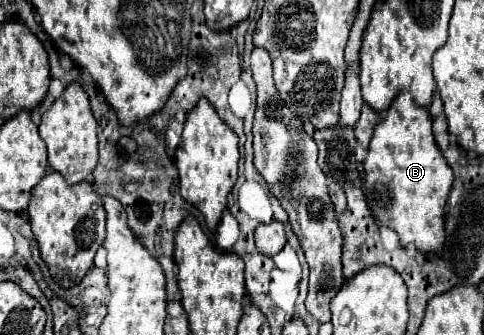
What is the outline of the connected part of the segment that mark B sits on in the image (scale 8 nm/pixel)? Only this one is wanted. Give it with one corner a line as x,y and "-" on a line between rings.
401,90
391,106
385,110
383,120
375,126
371,144
367,148
367,158
363,162
367,182
365,182
365,196
369,202
369,208
373,216
379,220
381,226
387,226
395,230
403,246
405,244
415,244
419,252
441,252
443,246
443,226
445,226
445,204
449,198
449,190
453,184
453,172
443,158
443,152
433,140
433,120
429,116
429,110
415,104
411,94
407,90

